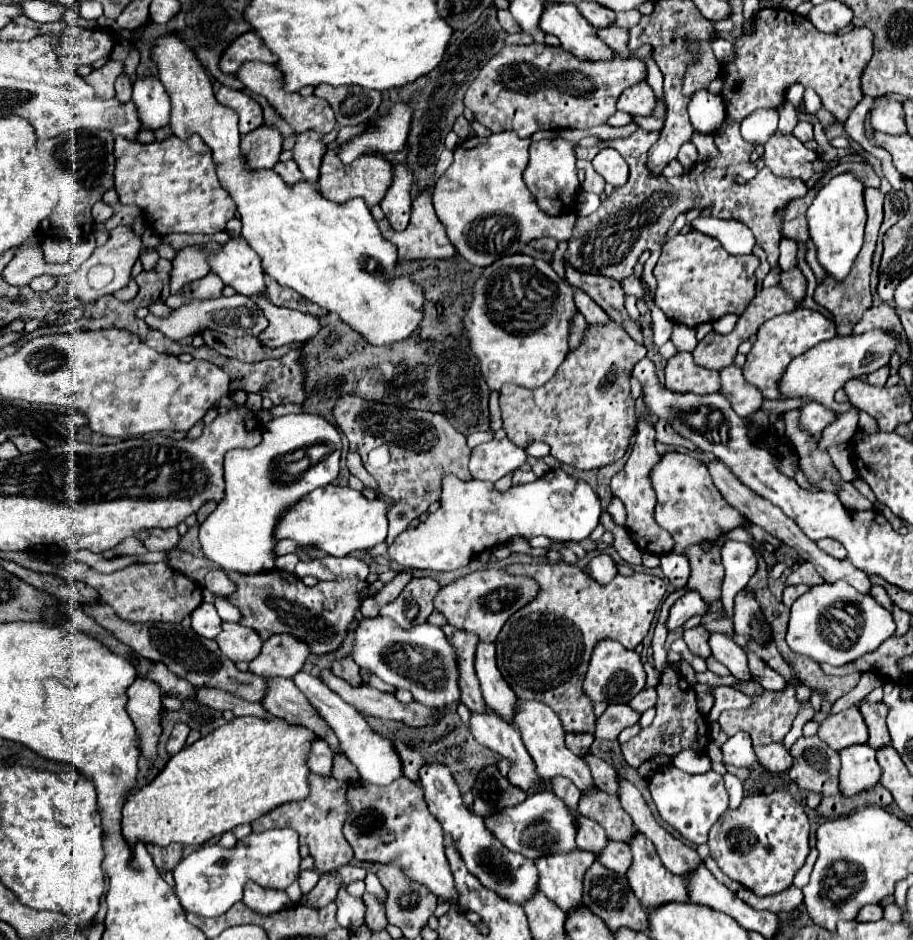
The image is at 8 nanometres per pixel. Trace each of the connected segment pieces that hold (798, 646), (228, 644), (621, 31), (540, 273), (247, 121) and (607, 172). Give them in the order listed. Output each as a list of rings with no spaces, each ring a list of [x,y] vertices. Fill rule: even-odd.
[[[840,580],[834,584],[824,582],[820,586],[814,586],[808,594],[800,596],[792,604],[786,642],[796,654],[814,658],[816,662],[828,662],[832,666],[844,666],[844,664],[858,660],[860,656],[864,656],[868,652],[874,652],[884,640],[888,640],[894,634],[894,630],[896,630],[894,618],[886,608],[882,608],[872,596],[862,596],[848,582]],[[834,604],[842,604],[842,608],[844,606],[858,606],[860,608],[860,624],[858,622],[844,624],[842,620],[840,622],[834,620],[834,616],[830,616],[830,608]]]
[[[224,622],[220,636],[216,636],[216,642],[220,650],[234,662],[240,662],[240,660],[250,662],[260,654],[260,648],[262,648],[262,640],[256,638],[254,630],[240,624],[230,624],[230,622]]]
[[[604,28],[598,34],[620,58],[628,58],[628,28]]]
[[[514,254],[484,268],[464,328],[490,390],[498,392],[506,382],[536,388],[556,374],[568,352],[570,318],[576,312],[572,296],[574,288],[544,260]]]
[[[222,86],[216,94],[218,102],[222,106],[228,106],[232,108],[238,116],[240,116],[240,134],[248,134],[252,130],[256,130],[258,126],[264,124],[262,120],[262,108],[256,100],[252,100],[248,94],[240,92],[240,90],[232,90],[232,88],[226,88]]]
[[[612,148],[600,150],[592,160],[596,172],[612,186],[622,186],[628,180],[628,164],[626,160]]]

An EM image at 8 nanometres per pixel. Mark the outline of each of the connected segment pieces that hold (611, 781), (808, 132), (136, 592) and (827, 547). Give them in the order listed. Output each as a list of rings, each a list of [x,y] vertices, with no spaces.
[[[586,756],[584,758],[592,770],[592,776],[594,776],[594,782],[600,790],[608,792],[608,794],[618,794],[618,772],[612,764],[604,762],[602,758],[596,758],[596,756]]]
[[[800,120],[800,122],[796,124],[796,128],[794,128],[794,136],[796,136],[798,140],[802,140],[802,142],[810,140],[810,138],[812,138],[812,124],[806,122],[806,120]]]
[[[76,562],[64,570],[56,572],[58,578],[76,578],[84,584],[96,588],[106,604],[114,608],[114,612],[130,622],[180,622],[186,614],[192,614],[202,604],[202,588],[200,584],[188,580],[184,574],[172,570],[166,562],[158,564],[134,564],[114,574],[100,574],[94,568]]]
[[[826,538],[826,540],[820,540],[818,546],[820,546],[826,554],[830,554],[830,556],[834,556],[834,558],[838,558],[838,560],[844,560],[844,558],[846,558],[846,550],[844,550],[844,548],[840,546],[840,542],[836,542],[836,540]]]

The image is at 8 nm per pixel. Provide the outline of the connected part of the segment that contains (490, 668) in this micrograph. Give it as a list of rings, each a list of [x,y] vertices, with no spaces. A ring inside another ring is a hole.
[[[480,642],[478,652],[476,652],[476,674],[480,680],[480,688],[482,688],[486,706],[494,714],[498,714],[504,722],[514,724],[518,698],[512,692],[512,688],[504,682],[498,666],[496,666],[494,644]]]

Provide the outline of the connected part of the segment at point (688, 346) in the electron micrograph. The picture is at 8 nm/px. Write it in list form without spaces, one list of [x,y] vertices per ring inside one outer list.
[[[674,324],[674,332],[670,340],[676,344],[680,352],[692,352],[698,344],[696,330],[688,330],[688,326],[678,326],[678,324]]]

